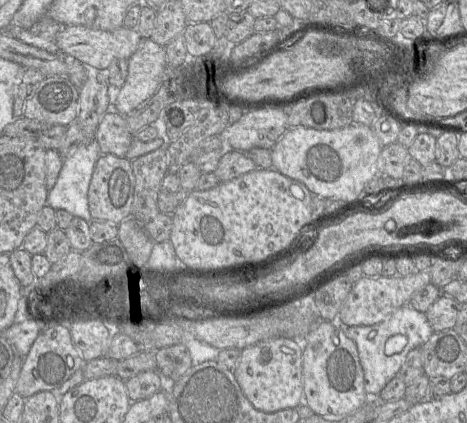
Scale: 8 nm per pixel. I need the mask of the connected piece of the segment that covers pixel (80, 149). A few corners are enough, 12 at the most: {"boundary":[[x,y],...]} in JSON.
{"boundary":[[95,138],[63,157],[47,205],[91,223]]}

